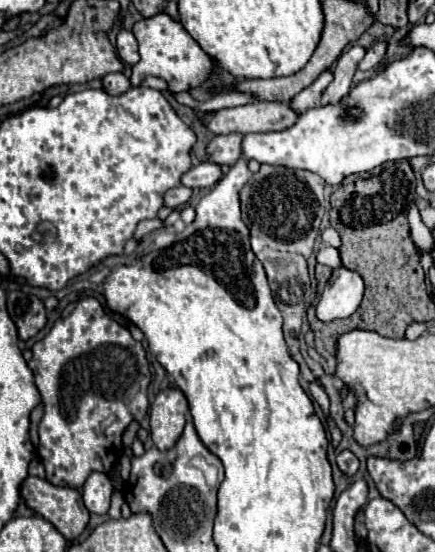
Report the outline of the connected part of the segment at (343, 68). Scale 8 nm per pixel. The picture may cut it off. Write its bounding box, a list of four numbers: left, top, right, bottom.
[320,46,366,106]

